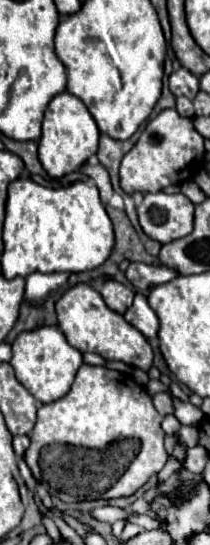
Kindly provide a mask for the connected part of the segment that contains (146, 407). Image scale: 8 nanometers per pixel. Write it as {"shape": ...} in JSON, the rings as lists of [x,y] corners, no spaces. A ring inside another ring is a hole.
{"shape":[[[83,364],[77,370],[75,382],[63,398],[43,404],[37,410],[37,424],[29,434],[31,446],[25,452],[25,462],[33,472],[35,480],[49,486],[49,494],[57,496],[63,502],[81,502],[81,500],[97,500],[97,498],[123,498],[133,496],[151,476],[159,474],[165,466],[169,454],[163,446],[165,432],[161,428],[163,416],[153,408],[151,396],[143,386],[135,382],[135,388],[129,376],[109,370],[105,366],[89,366]],[[125,452],[133,452],[133,458],[123,456]]]}

